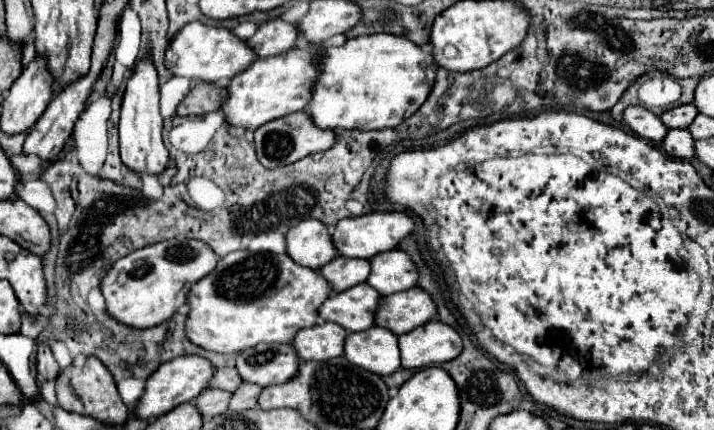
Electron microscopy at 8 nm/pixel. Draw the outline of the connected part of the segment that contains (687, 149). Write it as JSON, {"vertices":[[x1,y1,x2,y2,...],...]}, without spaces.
{"vertices":[[668,130,664,142,662,142,666,154,680,160,694,158,694,138,690,138,688,130]]}

